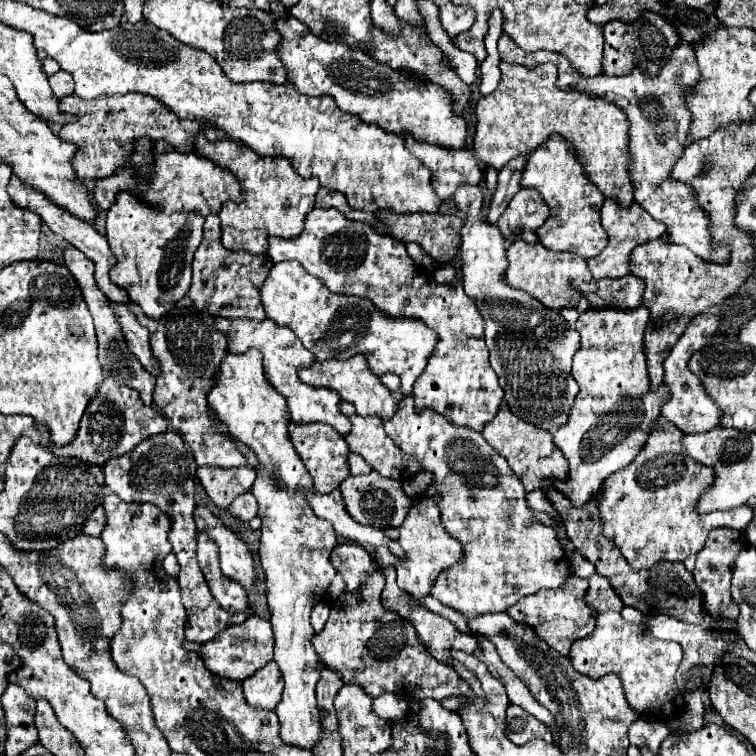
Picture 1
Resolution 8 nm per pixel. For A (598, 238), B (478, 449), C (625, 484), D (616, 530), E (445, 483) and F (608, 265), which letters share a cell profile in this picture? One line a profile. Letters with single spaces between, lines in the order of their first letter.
A
B E
C D
F

